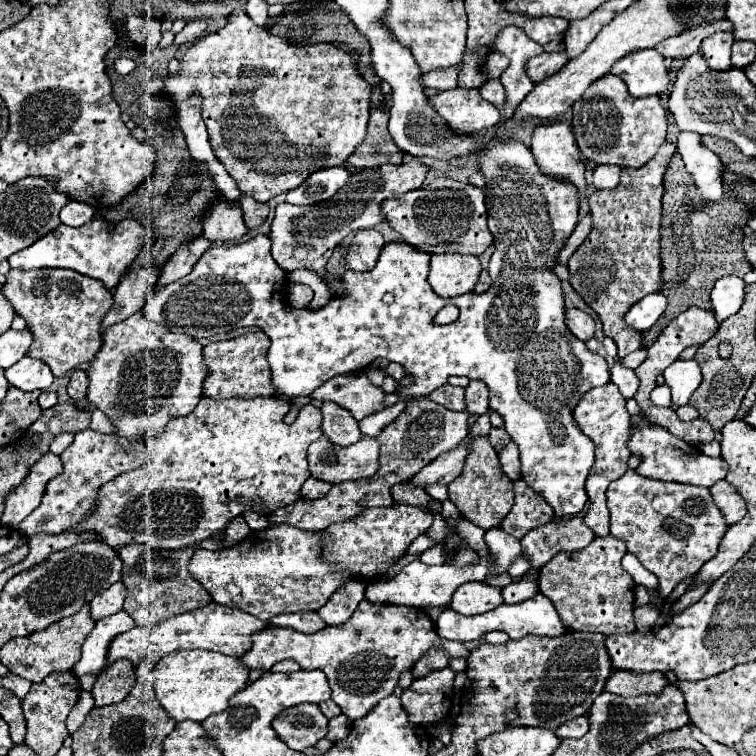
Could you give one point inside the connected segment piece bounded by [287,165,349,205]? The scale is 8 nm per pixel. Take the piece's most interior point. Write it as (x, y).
(320, 186)

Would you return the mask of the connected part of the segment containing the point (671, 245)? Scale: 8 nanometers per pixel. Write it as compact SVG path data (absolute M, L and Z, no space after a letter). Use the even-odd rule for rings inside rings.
M673 155L669 167L663 175L663 219L661 219L661 293L667 297L667 309L659 321L643 333L643 347L659 337L659 333L675 319L683 309L697 305L701 309L711 309L709 293L717 279L725 275L743 277L753 267L747 263L741 247L741 227L749 221L749 211L743 203L735 201L731 195L723 195L715 205L703 205L695 193L691 175L685 171L679 155Z

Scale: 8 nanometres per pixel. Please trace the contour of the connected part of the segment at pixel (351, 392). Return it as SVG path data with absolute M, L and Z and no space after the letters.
M345 373L329 379L313 391L313 399L333 401L351 411L357 421L385 409L385 391L375 387L365 373Z

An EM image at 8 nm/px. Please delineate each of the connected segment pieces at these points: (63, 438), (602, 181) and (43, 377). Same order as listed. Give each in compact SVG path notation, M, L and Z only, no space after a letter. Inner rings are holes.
M61 433L57 439L53 439L53 443L51 443L51 453L55 453L55 455L61 455L61 449L67 449L73 440L74 434Z
M597 165L593 169L593 185L597 189L613 189L619 183L619 167Z
M29 355L19 359L15 365L11 365L5 371L5 377L7 377L9 385L13 385L21 391L37 391L37 389L45 391L53 383L49 365L45 365L43 361L31 359Z

